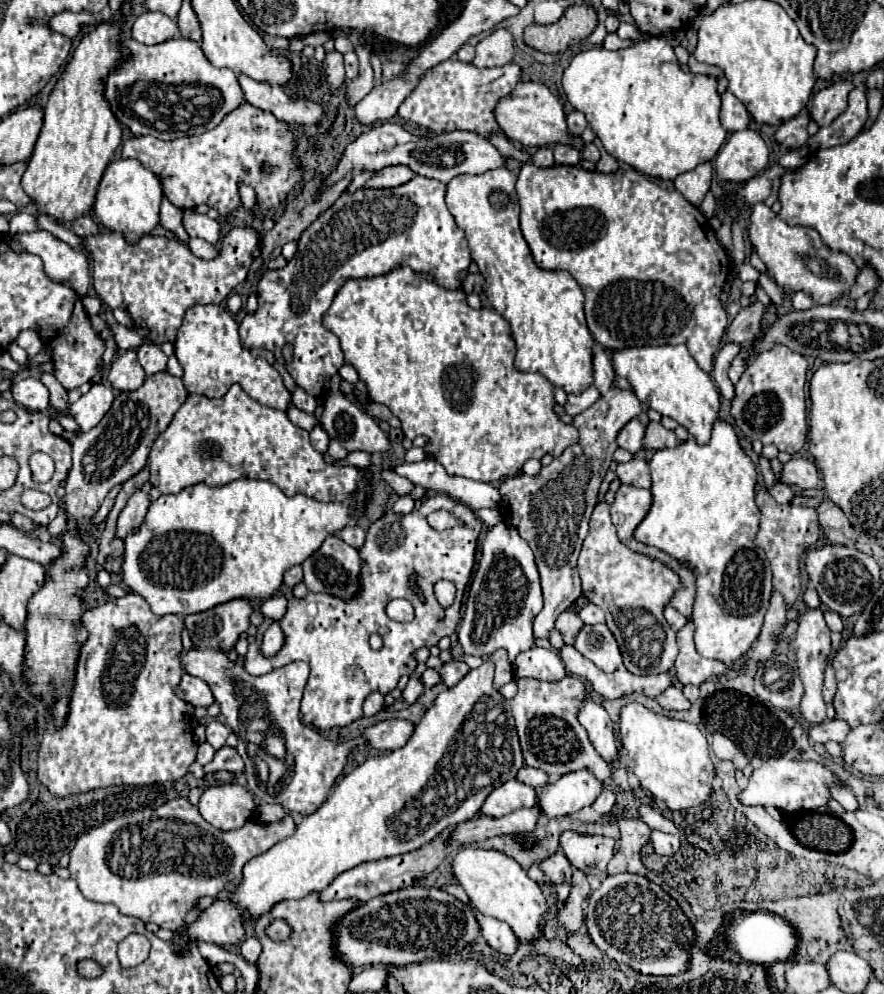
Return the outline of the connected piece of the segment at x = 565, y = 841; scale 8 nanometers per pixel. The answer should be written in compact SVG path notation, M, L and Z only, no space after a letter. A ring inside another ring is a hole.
M565 830L559 838L559 844L567 860L587 876L605 874L607 862L615 854L613 838L597 834L579 834Z

